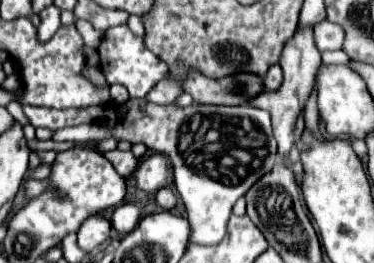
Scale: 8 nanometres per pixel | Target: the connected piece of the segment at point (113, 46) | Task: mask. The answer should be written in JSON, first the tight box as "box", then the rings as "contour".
{"box":[99,25,169,97],"contour":[[[119,25],[119,27],[111,27],[101,45],[99,45],[99,55],[101,55],[101,71],[107,79],[109,85],[113,83],[121,83],[127,87],[129,91],[129,97],[145,97],[151,87],[155,83],[159,83],[161,79],[167,77],[169,73],[169,67],[167,63],[163,63],[157,55],[153,55],[145,45],[143,45],[143,39],[141,37],[135,37],[127,25]]]}

